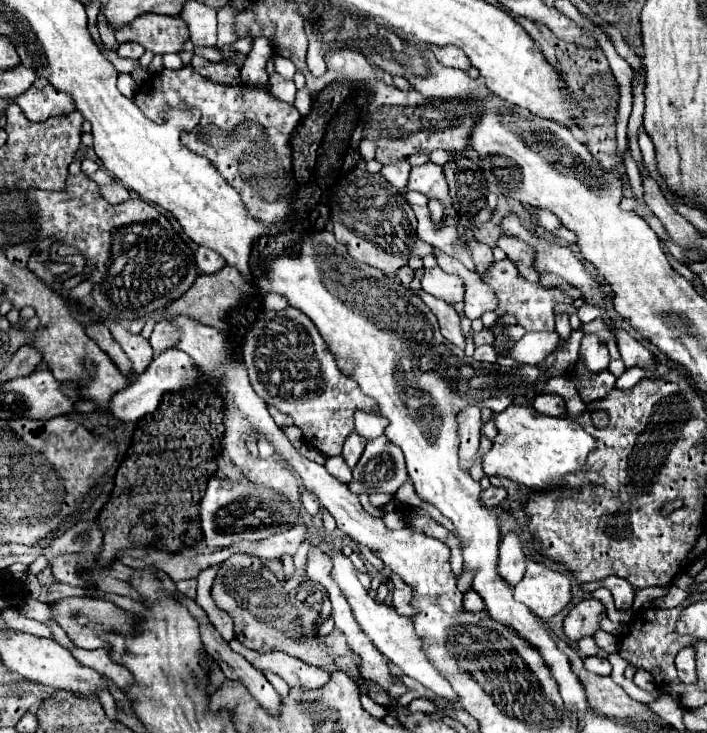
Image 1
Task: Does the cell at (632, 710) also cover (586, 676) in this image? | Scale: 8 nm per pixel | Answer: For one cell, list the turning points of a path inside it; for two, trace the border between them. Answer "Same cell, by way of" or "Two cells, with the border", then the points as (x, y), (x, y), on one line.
Same cell, by way of (611, 708)

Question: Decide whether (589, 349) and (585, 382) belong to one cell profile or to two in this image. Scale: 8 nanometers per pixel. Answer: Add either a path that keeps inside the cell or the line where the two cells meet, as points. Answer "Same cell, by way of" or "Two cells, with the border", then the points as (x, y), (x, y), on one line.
Two cells, with the border (578, 362), (584, 363), (584, 367), (592, 375), (598, 375), (598, 373), (603, 373), (608, 369)

